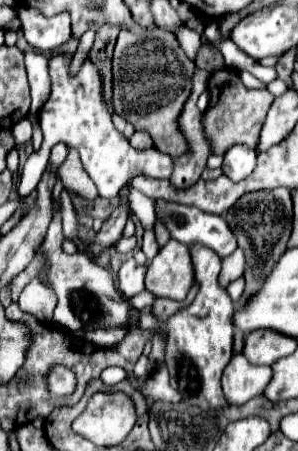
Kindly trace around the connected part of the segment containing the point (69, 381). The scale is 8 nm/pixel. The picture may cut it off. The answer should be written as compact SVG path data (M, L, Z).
M53 365L53 367L49 367L49 371L45 375L45 385L47 385L47 391L51 391L51 395L67 397L75 391L77 377L69 367Z

